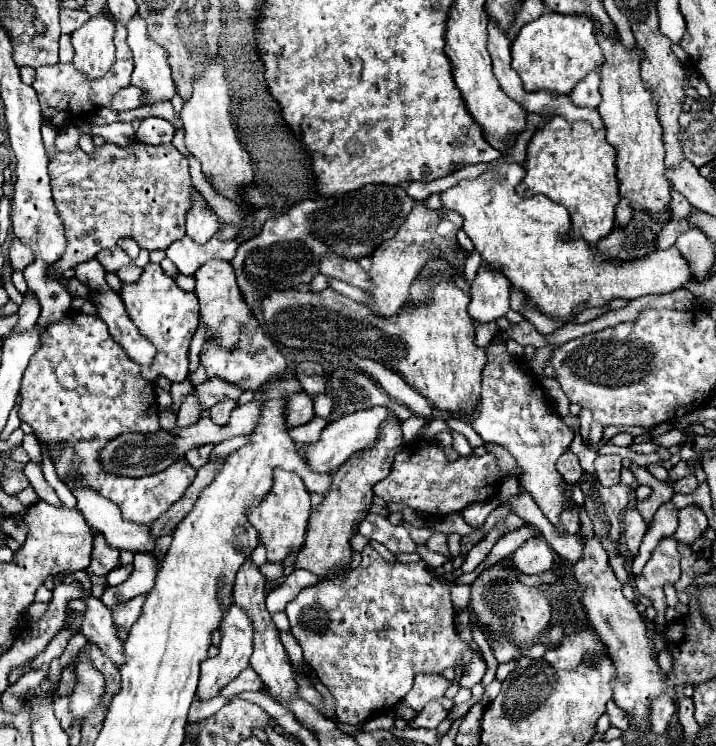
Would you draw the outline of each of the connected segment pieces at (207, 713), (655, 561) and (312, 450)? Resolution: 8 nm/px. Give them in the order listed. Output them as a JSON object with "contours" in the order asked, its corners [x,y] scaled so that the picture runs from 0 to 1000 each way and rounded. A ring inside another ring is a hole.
{"contours":[[[[303,933],[286,941],[271,938],[264,950],[261,965],[263,968],[275,968],[288,964],[306,953],[318,941],[321,938],[310,933]]],[[[941,718],[927,721],[919,727],[911,748],[899,759],[897,769],[888,775],[888,791],[908,802],[913,812],[927,810],[927,794],[925,788],[930,783],[944,783],[950,777],[950,740],[947,740],[947,724]]],[[[525,544],[517,550],[500,550],[492,555],[483,555],[478,560],[466,560],[453,576],[441,595],[433,595],[427,601],[427,622],[439,627],[441,633],[466,633],[475,622],[489,617],[503,603],[511,603],[522,595],[522,590],[531,582],[531,568],[547,558],[547,550],[539,544]]]]}

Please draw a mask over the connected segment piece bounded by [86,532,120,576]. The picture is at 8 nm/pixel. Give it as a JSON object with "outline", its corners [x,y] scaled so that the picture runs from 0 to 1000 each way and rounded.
{"outline":[[[137,713],[137,724],[131,724],[131,735],[128,735],[128,753],[120,767],[148,772],[165,756],[165,745],[168,745],[168,740],[162,735],[154,735],[142,724],[142,716]]]}

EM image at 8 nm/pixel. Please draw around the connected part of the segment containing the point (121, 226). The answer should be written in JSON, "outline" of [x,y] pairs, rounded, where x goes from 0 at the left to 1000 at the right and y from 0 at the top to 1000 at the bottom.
{"outline":[[[193,188],[182,190],[176,198],[148,193],[142,198],[134,198],[131,209],[117,206],[109,198],[101,206],[81,206],[81,212],[67,220],[67,231],[73,239],[73,265],[95,316],[95,332],[89,343],[70,357],[73,367],[67,373],[73,375],[84,375],[95,359],[103,359],[117,349],[128,349],[140,335],[162,330],[168,319],[187,319],[193,330],[204,335],[232,335],[243,322],[257,316],[257,295],[260,279],[265,276],[268,241],[263,233],[263,214],[240,193],[209,196]]]}

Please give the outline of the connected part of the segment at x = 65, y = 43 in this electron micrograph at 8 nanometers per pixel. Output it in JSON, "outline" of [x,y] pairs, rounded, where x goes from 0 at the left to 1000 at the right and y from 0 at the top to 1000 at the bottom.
{"outline":[[[98,48],[84,51],[84,83],[98,83],[103,75],[103,64],[98,56]]]}

